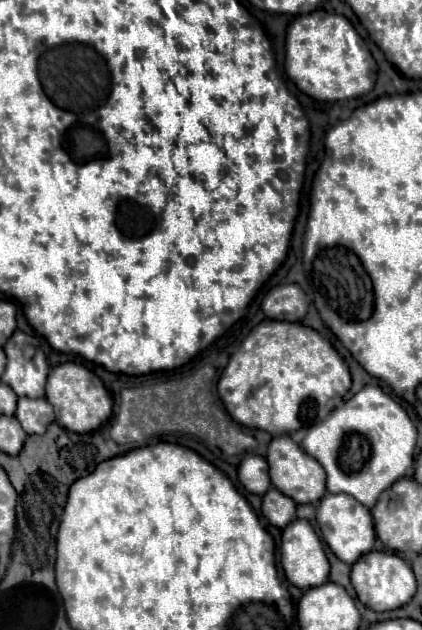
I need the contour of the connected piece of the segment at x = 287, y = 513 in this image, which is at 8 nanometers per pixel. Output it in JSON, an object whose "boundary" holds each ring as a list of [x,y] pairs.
{"boundary":[[[270,488],[262,498],[262,514],[266,520],[278,528],[284,528],[296,518],[296,502],[276,488]]]}

